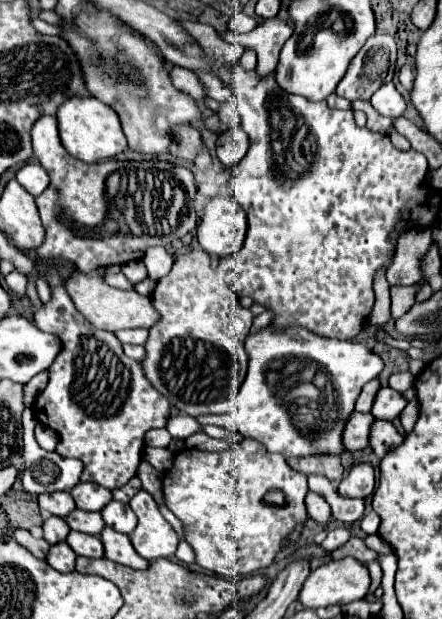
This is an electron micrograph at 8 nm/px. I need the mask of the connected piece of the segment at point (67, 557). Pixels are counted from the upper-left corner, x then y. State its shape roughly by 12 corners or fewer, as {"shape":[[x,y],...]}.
{"shape":[[67,542],[53,544],[47,562],[59,572],[73,572],[77,554]]}

